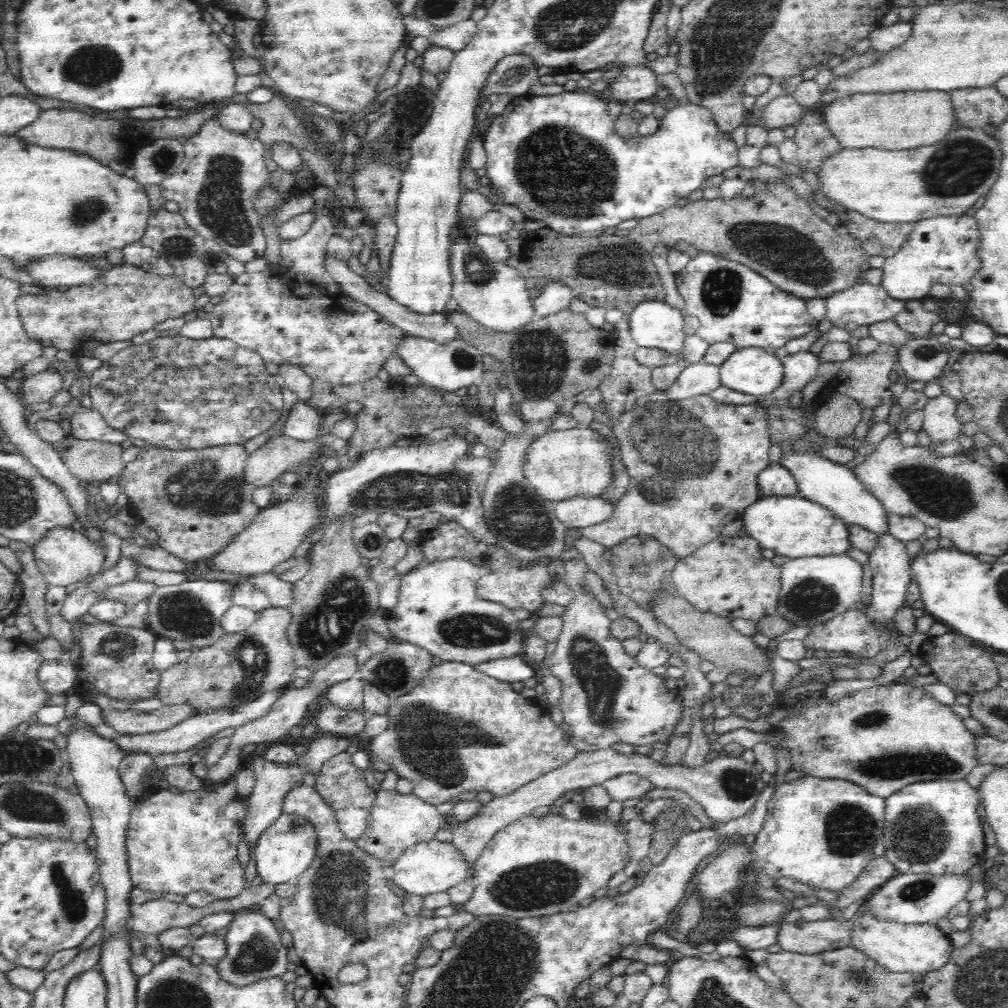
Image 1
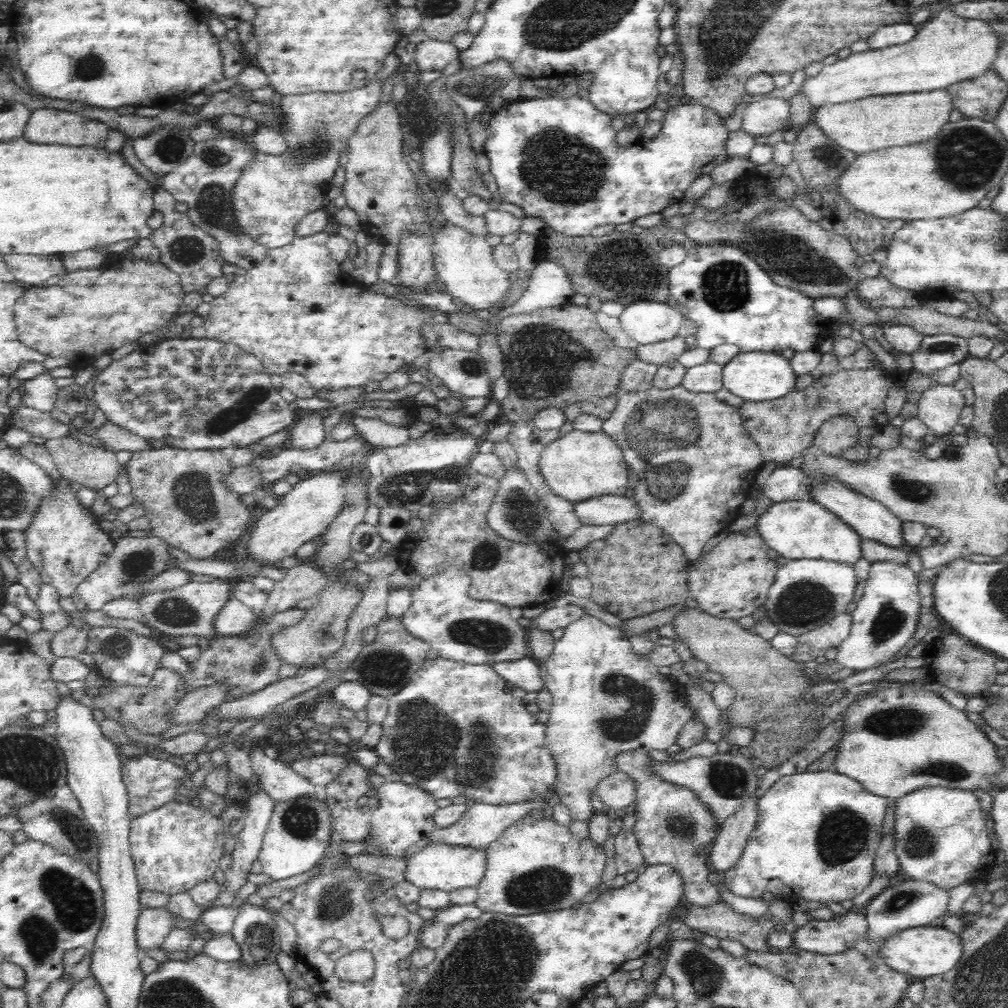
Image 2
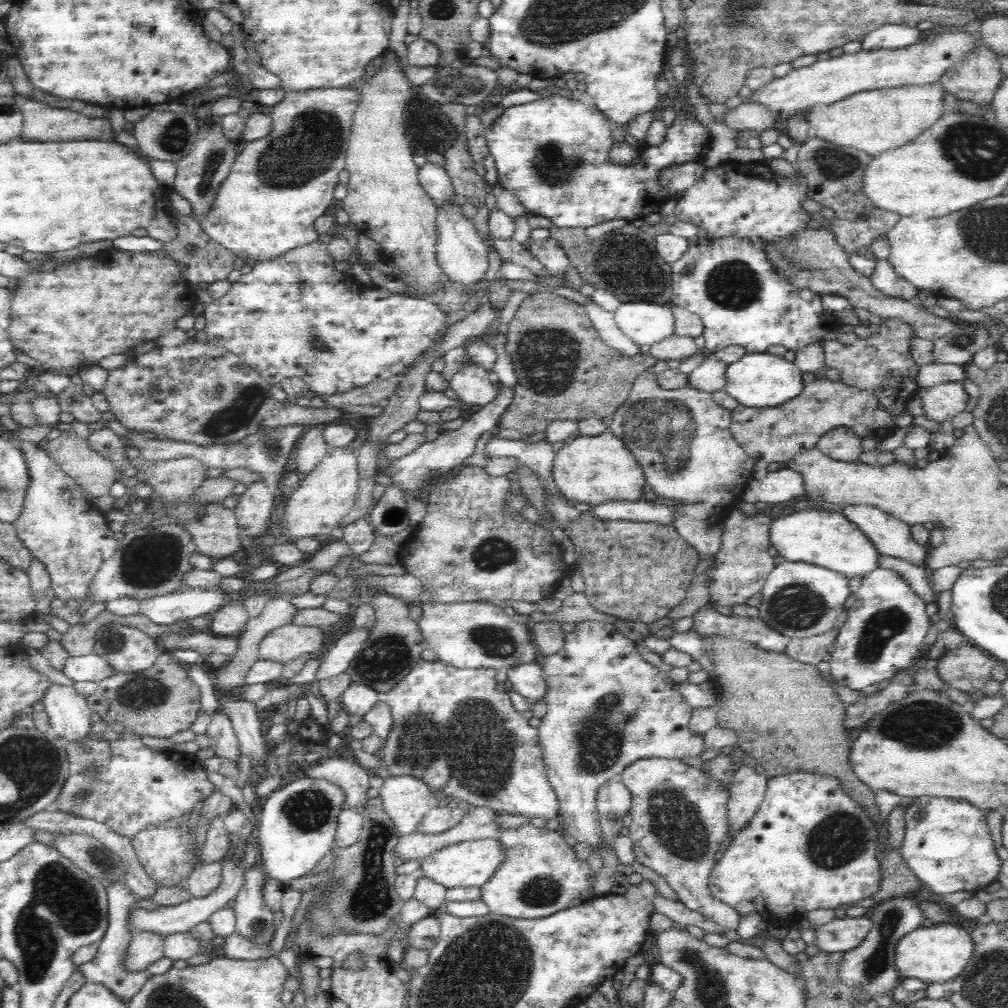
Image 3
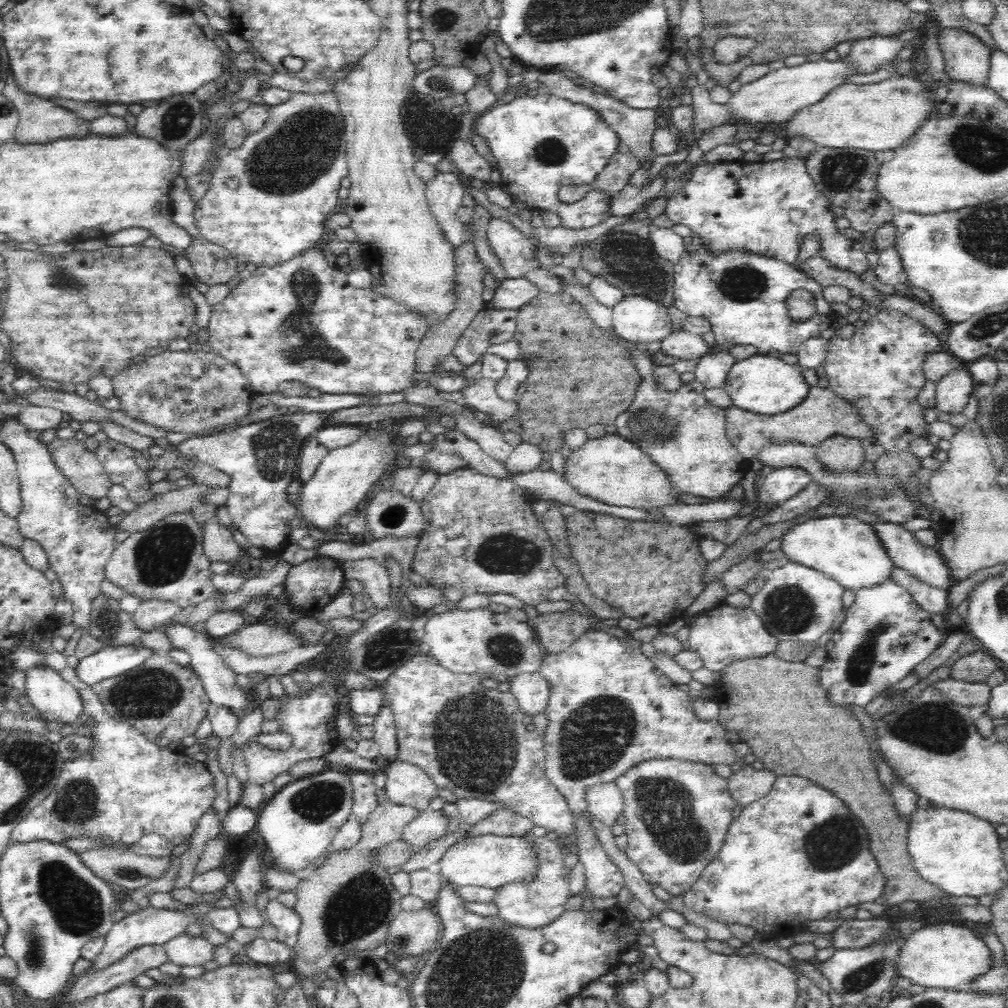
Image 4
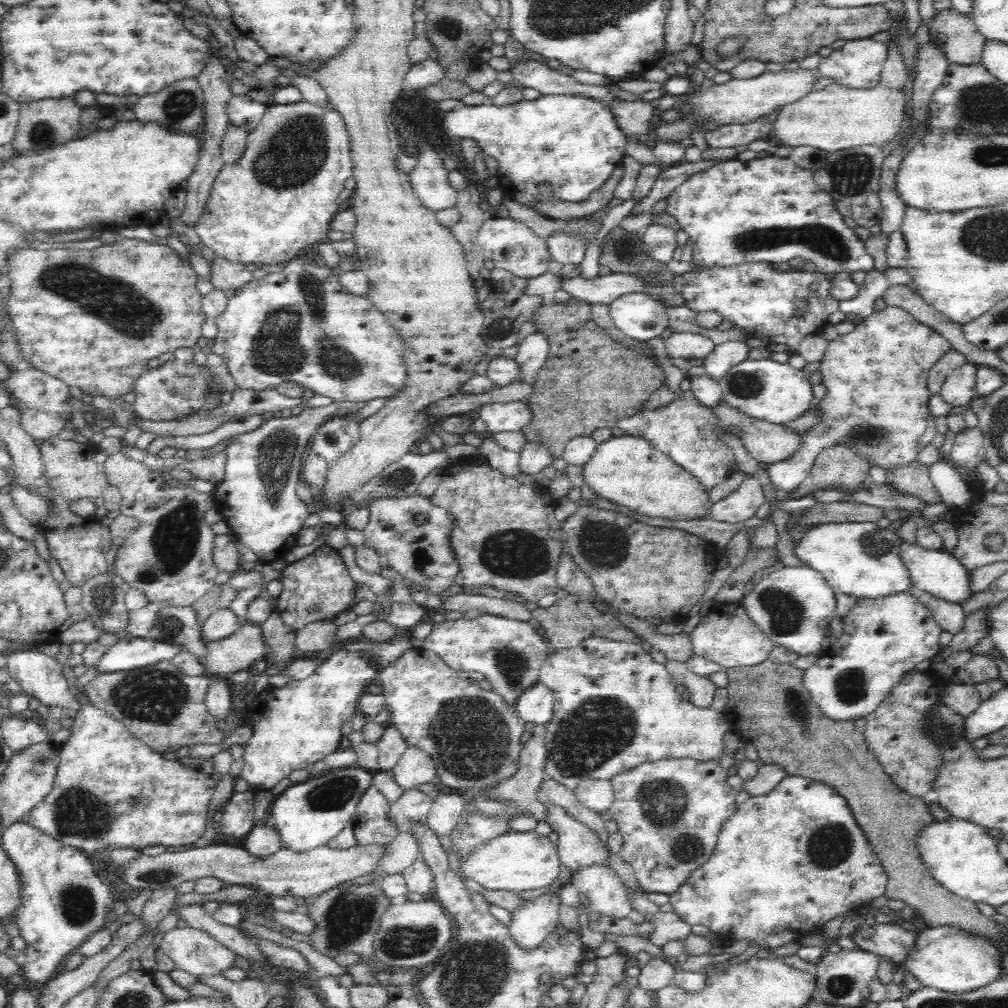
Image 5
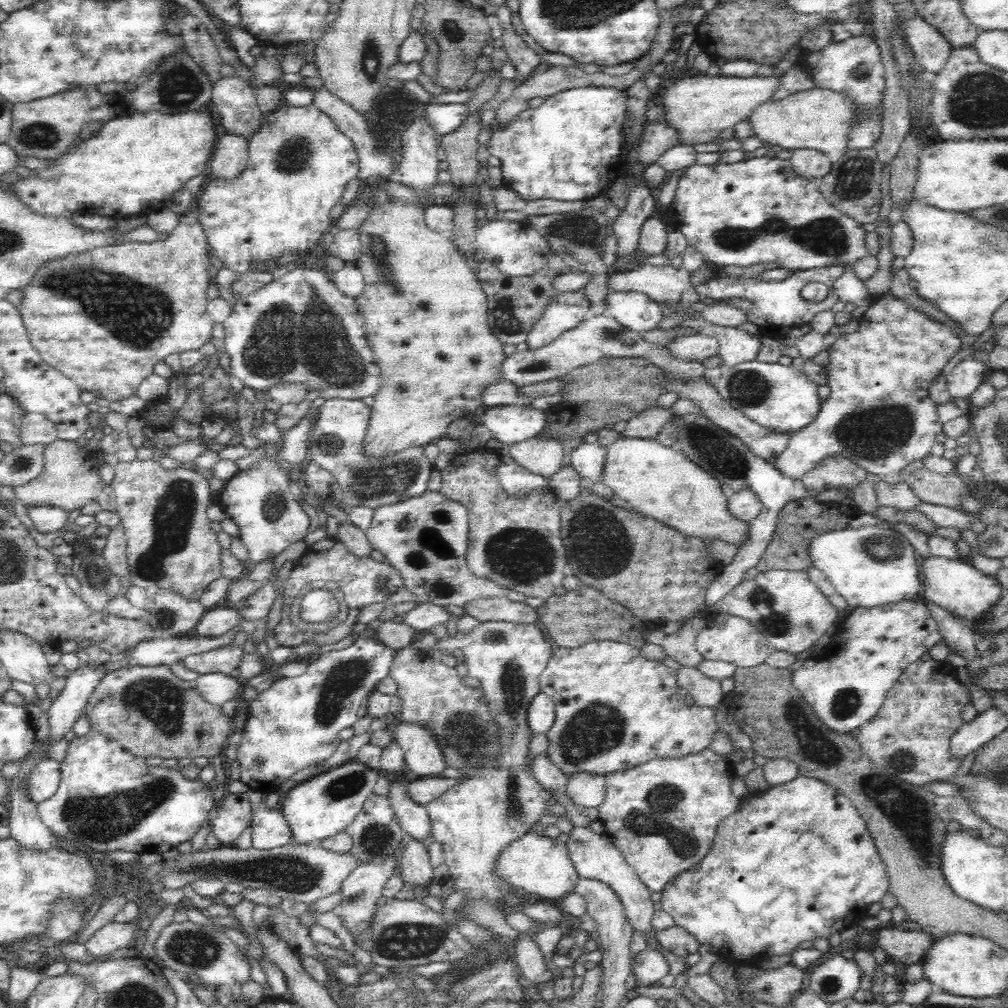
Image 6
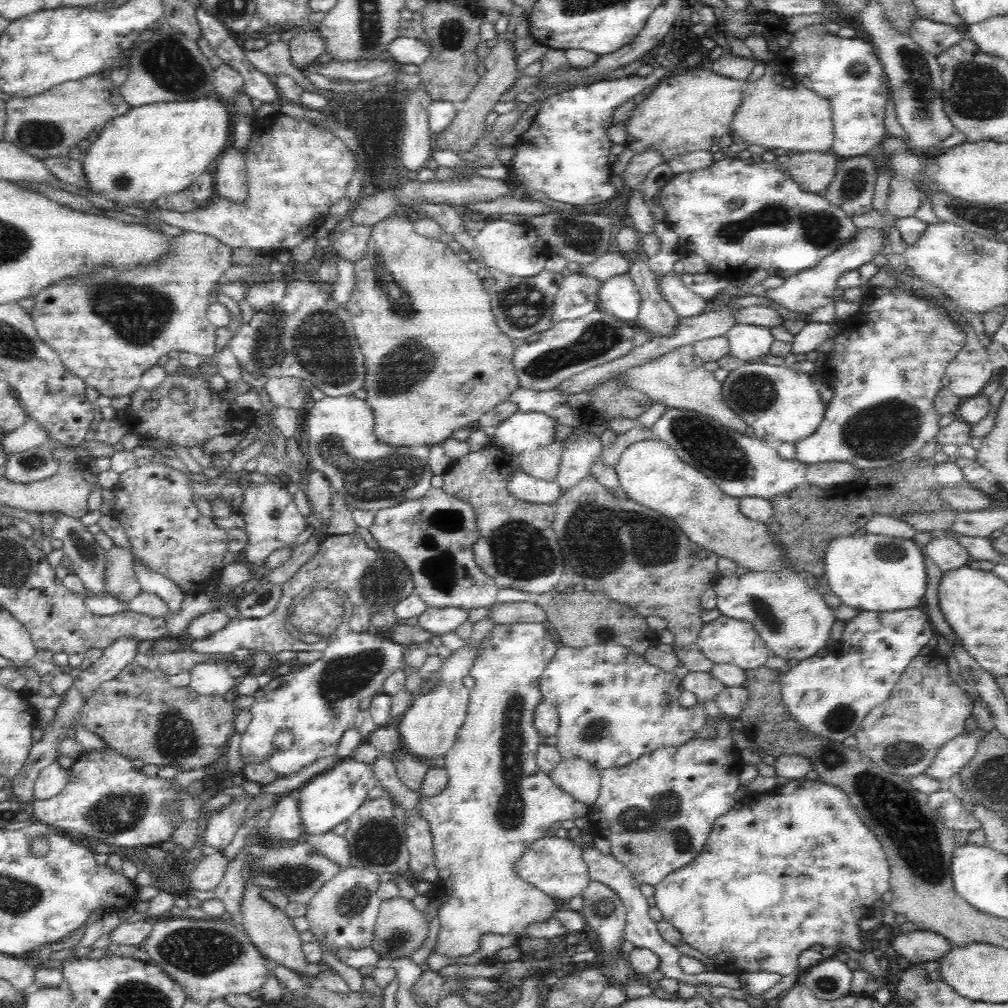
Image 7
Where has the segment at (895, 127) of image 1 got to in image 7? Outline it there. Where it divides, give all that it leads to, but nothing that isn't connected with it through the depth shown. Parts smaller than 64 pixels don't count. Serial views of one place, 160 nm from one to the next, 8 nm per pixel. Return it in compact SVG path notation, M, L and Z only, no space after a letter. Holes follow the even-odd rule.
M769 62L764 66L764 74L758 80L746 80L739 106L730 121L730 132L747 142L768 150L784 148L791 153L830 151L833 138L833 124L830 105L812 90L799 85L785 88L774 82L778 67Z

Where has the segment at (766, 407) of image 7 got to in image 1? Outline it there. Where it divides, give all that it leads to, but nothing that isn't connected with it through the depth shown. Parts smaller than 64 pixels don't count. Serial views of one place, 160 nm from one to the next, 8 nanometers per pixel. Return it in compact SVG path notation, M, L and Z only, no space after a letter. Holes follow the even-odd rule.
M758 348L737 350L719 367L721 385L755 399L771 395L781 387L784 380L784 364L781 353L768 353Z

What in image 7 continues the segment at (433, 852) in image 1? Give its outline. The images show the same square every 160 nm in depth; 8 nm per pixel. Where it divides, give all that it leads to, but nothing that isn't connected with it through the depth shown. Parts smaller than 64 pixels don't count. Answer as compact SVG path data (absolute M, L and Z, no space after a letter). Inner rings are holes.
M553 834L542 838L524 853L516 863L515 869L528 884L535 886L558 902L582 896L592 882L588 865L584 862L582 846L576 846L572 840L558 838Z

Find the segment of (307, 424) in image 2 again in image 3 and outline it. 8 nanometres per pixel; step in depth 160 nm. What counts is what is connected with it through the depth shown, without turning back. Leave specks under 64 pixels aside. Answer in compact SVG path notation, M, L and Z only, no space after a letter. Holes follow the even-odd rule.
M326 424L309 426L304 436L300 437L298 441L296 470L302 476L306 476L309 472L312 472L330 451L323 436L326 426Z

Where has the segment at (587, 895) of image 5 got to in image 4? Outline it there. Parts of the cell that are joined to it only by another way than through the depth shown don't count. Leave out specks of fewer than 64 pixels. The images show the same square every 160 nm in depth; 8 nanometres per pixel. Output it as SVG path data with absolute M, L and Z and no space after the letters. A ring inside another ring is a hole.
M595 630L583 634L572 646L569 646L564 652L558 654L545 654L541 667L539 668L540 674L548 681L550 685L549 703L545 714L548 719L548 726L543 734L544 741L544 754L545 754L545 774L546 777L552 782L552 785L564 796L572 813L576 815L578 820L578 848L576 853L579 855L579 862L582 863L585 870L585 888L586 892L591 896L601 899L611 899L617 897L624 887L624 879L620 869L608 859L608 855L604 853L598 838L595 836L593 829L589 822L587 822L585 815L590 814L586 803L586 792L589 787L597 783L613 782L616 778L624 775L628 770L631 770L637 764L646 762L648 760L666 760L666 759L679 759L682 761L704 763L708 765L724 764L731 768L735 768L738 758L735 755L734 749L729 740L726 738L727 728L717 718L708 718L706 720L700 719L696 716L693 709L692 697L687 691L681 691L676 683L673 683L662 670L660 670L655 662L651 661L642 651L635 651L630 648L626 641L618 639L604 631Z

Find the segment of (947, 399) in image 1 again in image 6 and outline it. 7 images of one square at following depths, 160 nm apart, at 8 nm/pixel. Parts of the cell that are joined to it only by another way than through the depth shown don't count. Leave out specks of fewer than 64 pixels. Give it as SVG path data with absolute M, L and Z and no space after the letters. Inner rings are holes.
M972 356L965 358L947 374L947 389L952 398L968 399L984 382L989 366Z

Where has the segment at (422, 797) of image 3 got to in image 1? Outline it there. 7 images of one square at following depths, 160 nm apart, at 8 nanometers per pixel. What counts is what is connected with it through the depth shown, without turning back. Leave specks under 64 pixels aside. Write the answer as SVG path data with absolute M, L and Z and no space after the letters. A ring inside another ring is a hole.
M380 788L375 794L375 802L367 818L367 830L355 844L364 853L377 858L383 864L393 864L410 847L420 842L434 840L445 825L437 806L422 801L414 794L400 794L396 788L395 790Z

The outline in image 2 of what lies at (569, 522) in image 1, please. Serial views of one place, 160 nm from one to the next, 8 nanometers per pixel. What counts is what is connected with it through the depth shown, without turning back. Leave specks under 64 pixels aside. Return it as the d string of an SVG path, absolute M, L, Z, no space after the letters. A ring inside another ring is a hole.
M604 495L575 503L575 513L582 525L603 527L638 520L641 508L632 497Z

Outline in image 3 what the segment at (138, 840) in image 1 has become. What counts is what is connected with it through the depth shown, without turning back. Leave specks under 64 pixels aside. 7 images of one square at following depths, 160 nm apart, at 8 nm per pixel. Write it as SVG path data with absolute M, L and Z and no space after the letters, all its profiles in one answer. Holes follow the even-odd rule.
M189 817L178 818L162 824L152 824L131 838L136 858L140 861L144 872L159 886L176 886L192 869L192 858L196 852L195 840L189 834Z

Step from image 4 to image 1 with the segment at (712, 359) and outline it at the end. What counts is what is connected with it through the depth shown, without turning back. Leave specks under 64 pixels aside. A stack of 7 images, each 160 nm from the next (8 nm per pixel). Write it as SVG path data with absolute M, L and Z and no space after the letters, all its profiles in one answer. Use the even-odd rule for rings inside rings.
M698 362L684 369L676 382L667 388L668 398L682 400L692 396L709 395L721 385L719 369L706 362Z

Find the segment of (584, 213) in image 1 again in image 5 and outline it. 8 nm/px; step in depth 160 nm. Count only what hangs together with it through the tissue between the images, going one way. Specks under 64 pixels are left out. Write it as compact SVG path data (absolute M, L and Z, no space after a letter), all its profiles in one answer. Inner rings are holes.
M548 94L541 95L533 101L524 99L515 105L510 106L494 106L490 103L484 105L465 105L458 104L453 109L448 110L442 114L442 133L448 136L448 138L472 138L478 142L484 156L494 158L498 165L498 171L496 174L498 187L502 189L506 198L510 198L526 206L532 206L540 198L540 186L542 184L549 184L552 190L552 195L560 200L566 202L582 202L589 198L589 196L598 190L612 174L612 171L616 167L622 166L623 159L625 157L624 146L626 146L626 135L622 132L619 124L616 122L616 117L611 106L605 104L597 98L586 96L585 94Z

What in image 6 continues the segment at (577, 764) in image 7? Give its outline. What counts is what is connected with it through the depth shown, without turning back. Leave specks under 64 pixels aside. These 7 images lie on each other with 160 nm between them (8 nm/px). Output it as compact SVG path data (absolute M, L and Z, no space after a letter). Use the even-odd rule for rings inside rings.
M588 772L568 775L567 796L577 807L597 808L605 796L605 776Z

